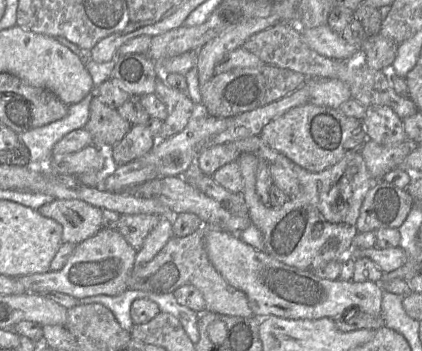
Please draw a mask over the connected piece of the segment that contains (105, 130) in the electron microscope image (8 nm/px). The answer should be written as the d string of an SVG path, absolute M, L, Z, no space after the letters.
M93 96L90 116L84 128L91 134L94 145L110 149L125 137L131 127L117 109L103 103L98 96Z

